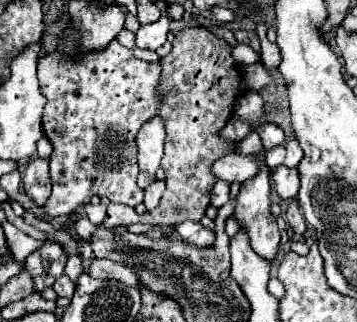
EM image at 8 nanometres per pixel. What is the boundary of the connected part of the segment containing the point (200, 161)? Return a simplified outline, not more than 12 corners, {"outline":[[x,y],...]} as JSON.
{"outline":[[194,25],[160,61],[166,193],[108,227],[200,221],[234,151],[232,47]]}

